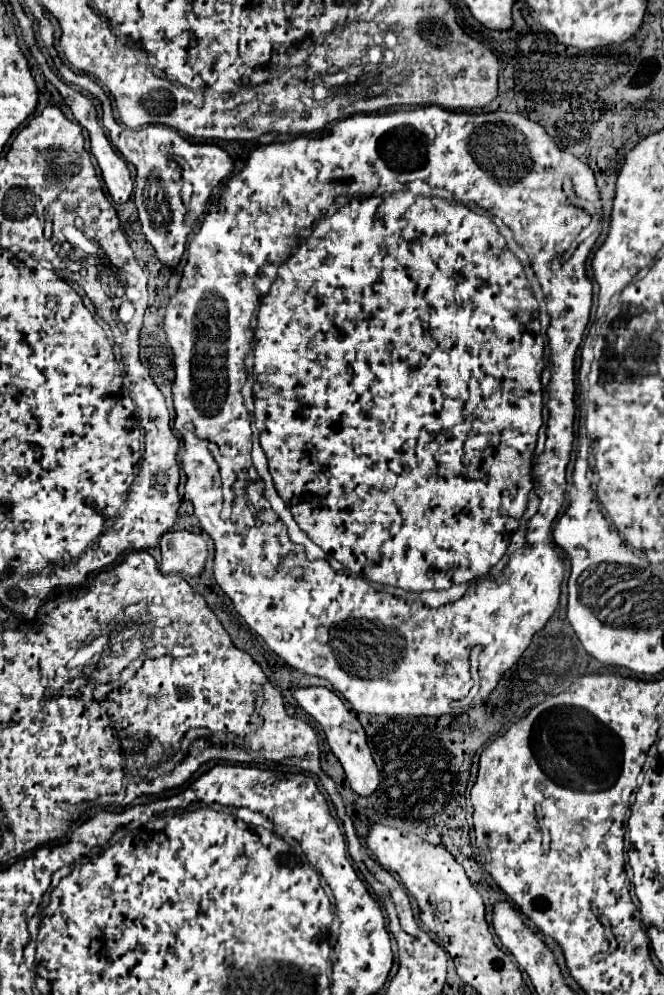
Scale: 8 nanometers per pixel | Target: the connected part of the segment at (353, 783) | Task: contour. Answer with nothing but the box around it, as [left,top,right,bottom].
[294,687,380,797]

